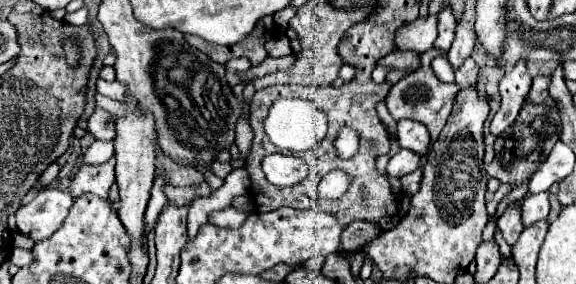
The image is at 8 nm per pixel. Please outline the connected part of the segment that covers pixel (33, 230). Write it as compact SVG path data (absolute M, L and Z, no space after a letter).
M46 187L28 205L16 211L18 229L32 241L46 239L60 229L72 207L72 195L62 189Z

